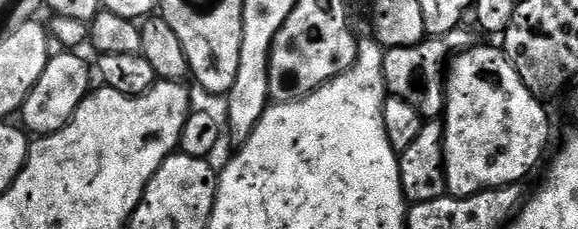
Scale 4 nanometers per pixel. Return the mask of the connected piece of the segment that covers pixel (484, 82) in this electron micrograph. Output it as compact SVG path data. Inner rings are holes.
M477 45L468 48L467 51L461 51L451 60L450 66L446 71L446 96L448 95L448 108L444 111L444 164L446 165L446 181L448 182L448 195L453 199L461 199L462 197L470 197L477 195L483 191L491 191L494 187L511 187L513 185L523 184L524 178L535 169L540 163L540 158L544 155L544 150L548 147L548 134L551 133L552 127L548 124L548 111L541 100L534 97L534 93L530 93L530 89L526 89L526 85L522 81L522 77L518 77L518 73L514 69L514 65L508 60L507 55L499 46L483 47Z

